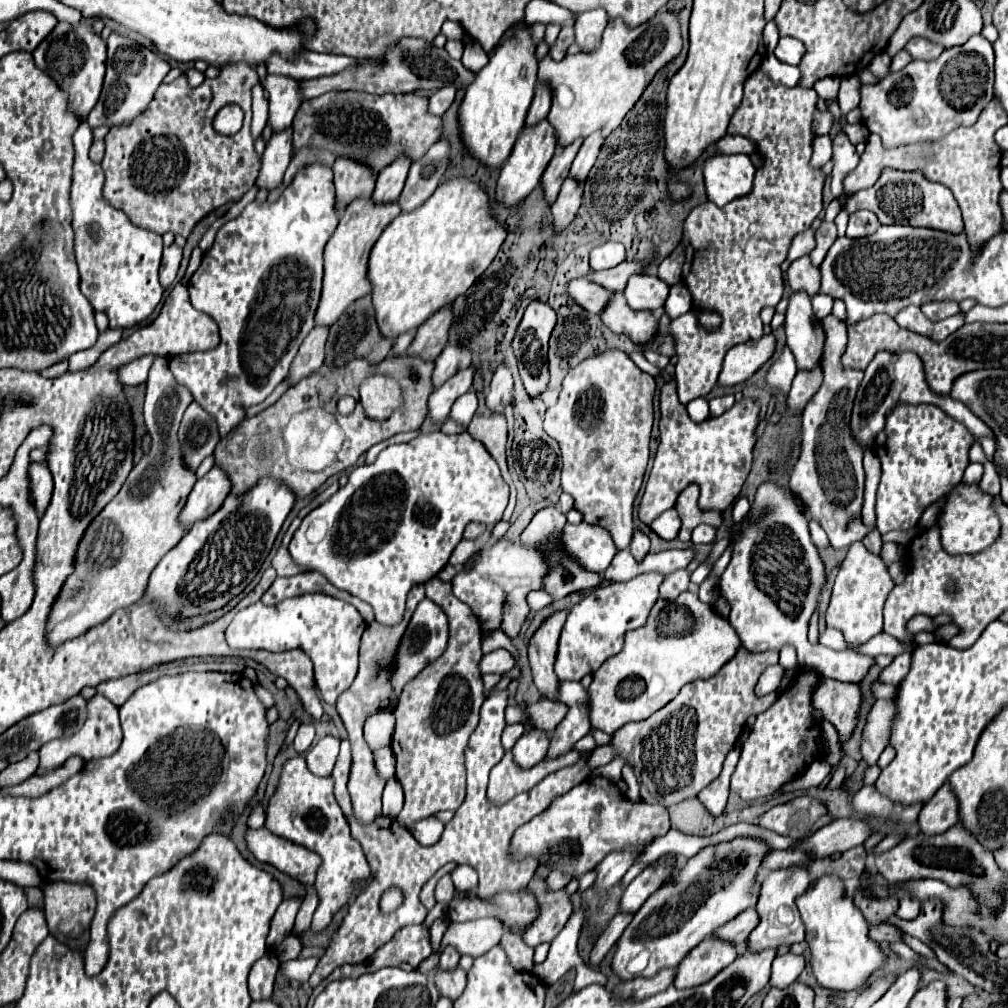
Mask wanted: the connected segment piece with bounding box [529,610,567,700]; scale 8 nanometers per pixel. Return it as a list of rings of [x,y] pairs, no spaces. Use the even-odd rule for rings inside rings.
[[[567,610],[555,612],[543,622],[543,626],[535,632],[535,636],[529,642],[529,662],[533,670],[533,680],[541,696],[547,700],[557,700],[559,692],[559,678],[553,670],[553,664],[557,656],[557,640],[565,624],[565,618]]]

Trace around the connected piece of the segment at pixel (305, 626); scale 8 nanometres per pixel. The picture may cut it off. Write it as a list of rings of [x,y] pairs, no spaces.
[[[301,594],[279,604],[267,606],[261,600],[243,608],[227,628],[227,644],[231,648],[285,652],[299,648],[315,666],[315,684],[327,704],[335,704],[337,696],[351,686],[357,672],[359,638],[365,622],[355,606],[331,598],[327,594]]]

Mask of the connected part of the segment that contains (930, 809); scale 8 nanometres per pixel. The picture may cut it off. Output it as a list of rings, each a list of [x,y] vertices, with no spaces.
[[[947,782],[923,806],[923,810],[919,814],[919,826],[921,826],[921,832],[931,836],[931,834],[945,832],[947,828],[951,828],[957,822],[959,822],[959,802]]]

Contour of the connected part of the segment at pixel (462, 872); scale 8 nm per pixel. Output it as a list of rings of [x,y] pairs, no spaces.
[[[457,866],[451,872],[451,880],[453,880],[456,892],[472,891],[478,885],[477,872],[471,866]]]

